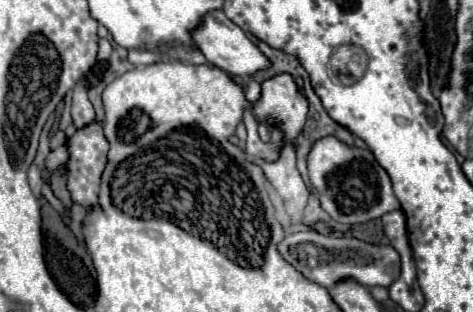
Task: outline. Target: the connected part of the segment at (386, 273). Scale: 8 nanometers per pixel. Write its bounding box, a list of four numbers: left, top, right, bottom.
[277,231,399,289]

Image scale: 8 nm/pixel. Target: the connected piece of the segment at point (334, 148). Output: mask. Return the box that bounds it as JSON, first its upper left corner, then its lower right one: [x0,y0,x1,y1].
[307,135,401,225]

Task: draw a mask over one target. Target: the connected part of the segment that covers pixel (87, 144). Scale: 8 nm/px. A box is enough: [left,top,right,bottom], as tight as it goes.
[67,121,109,211]

